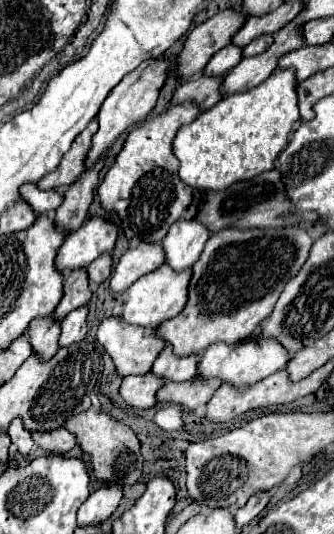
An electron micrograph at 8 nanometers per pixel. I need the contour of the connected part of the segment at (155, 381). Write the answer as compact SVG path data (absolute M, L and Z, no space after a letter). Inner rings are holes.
M152 372L140 374L140 376L126 376L120 386L120 394L126 404L144 410L152 408L156 404L156 392L164 384L164 378L158 378Z

